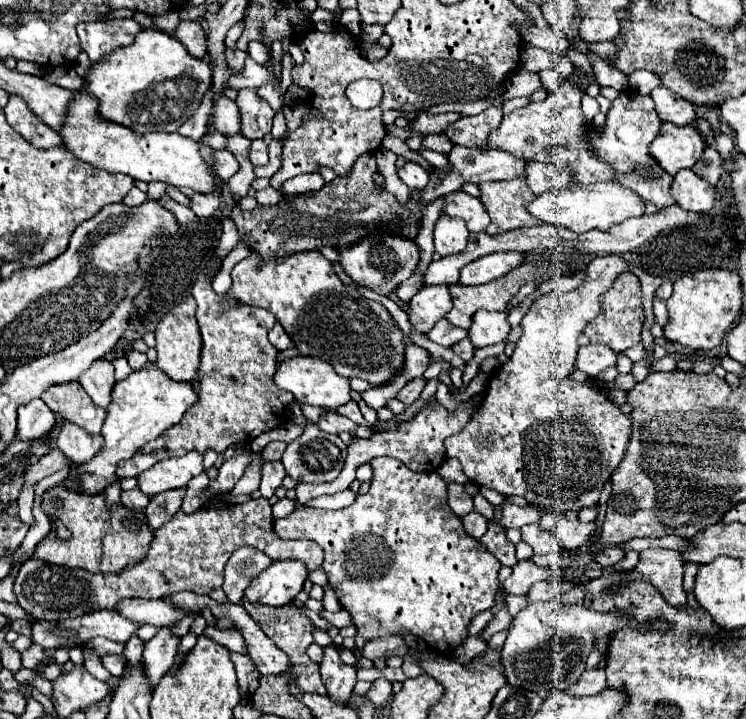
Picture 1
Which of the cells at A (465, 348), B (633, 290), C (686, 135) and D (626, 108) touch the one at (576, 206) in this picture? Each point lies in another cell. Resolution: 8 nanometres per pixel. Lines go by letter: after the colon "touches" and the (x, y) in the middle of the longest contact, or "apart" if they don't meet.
A: apart
B: apart
C: apart
D: touches (630, 189)

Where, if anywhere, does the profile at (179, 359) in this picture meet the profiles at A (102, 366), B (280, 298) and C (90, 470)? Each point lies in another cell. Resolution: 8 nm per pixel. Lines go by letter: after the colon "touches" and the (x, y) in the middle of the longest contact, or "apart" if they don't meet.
A: apart
B: apart
C: touches (169, 374)

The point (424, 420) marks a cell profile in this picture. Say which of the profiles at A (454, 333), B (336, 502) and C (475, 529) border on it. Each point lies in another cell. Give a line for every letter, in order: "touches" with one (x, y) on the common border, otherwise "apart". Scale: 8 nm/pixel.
A: apart
B: touches (326, 494)
C: apart

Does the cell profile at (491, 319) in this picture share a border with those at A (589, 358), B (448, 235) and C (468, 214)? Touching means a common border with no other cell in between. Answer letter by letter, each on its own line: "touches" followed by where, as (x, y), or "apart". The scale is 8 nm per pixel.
A: apart
B: apart
C: apart

